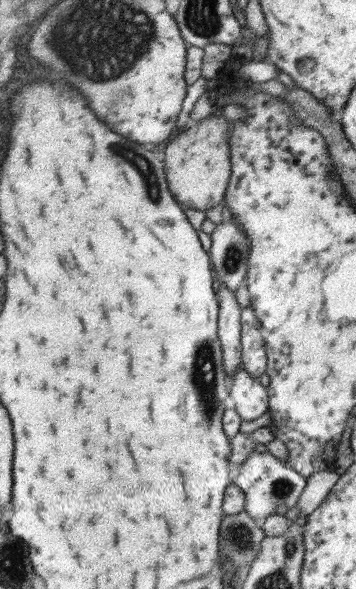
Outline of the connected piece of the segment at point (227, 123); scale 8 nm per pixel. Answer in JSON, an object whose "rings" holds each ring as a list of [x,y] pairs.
{"rings":[[[206,116],[198,124],[174,135],[164,149],[165,171],[169,187],[176,199],[186,208],[206,211],[222,203],[227,195],[232,177],[231,143],[232,119],[222,116]]]}

